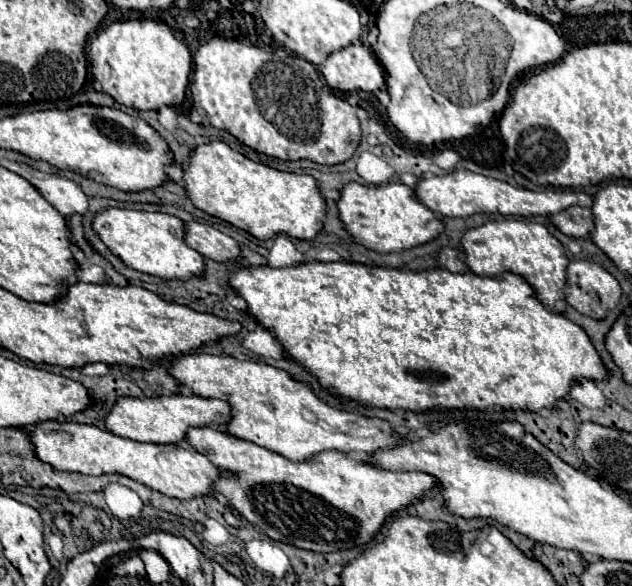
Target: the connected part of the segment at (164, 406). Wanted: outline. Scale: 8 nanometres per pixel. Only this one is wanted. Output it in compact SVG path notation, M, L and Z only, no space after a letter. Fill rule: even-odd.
M121 396L115 400L113 408L103 418L105 430L123 438L137 442L155 442L155 444L179 444L191 426L211 426L227 424L231 420L229 404L213 398L199 396L157 396L157 398L131 398Z

